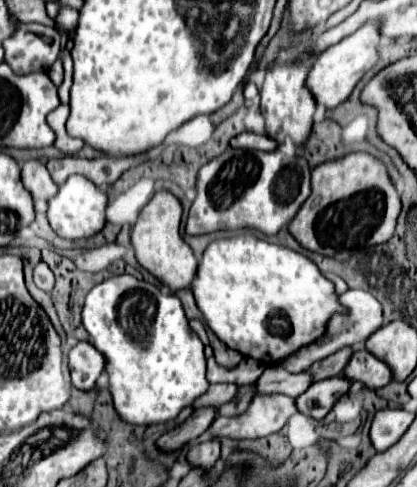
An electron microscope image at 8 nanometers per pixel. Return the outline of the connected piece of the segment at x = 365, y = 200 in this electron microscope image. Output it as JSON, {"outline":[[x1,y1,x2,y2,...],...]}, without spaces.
{"outline":[[364,152,324,162,312,170,312,194,288,224,302,248,334,260,350,260,358,248,378,246,392,238,400,214,400,198,382,162]]}

